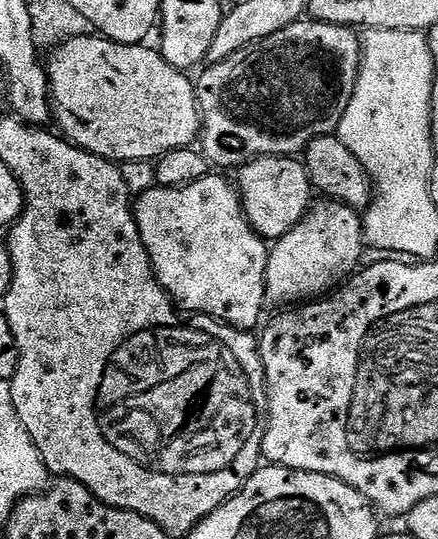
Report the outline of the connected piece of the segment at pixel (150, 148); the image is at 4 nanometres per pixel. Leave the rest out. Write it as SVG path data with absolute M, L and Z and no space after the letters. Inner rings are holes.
M97 34L76 36L59 42L50 52L50 106L57 130L76 147L91 151L119 165L138 163L141 159L157 161L167 151L197 144L202 130L198 112L198 92L191 76L178 71L150 45L113 43Z

